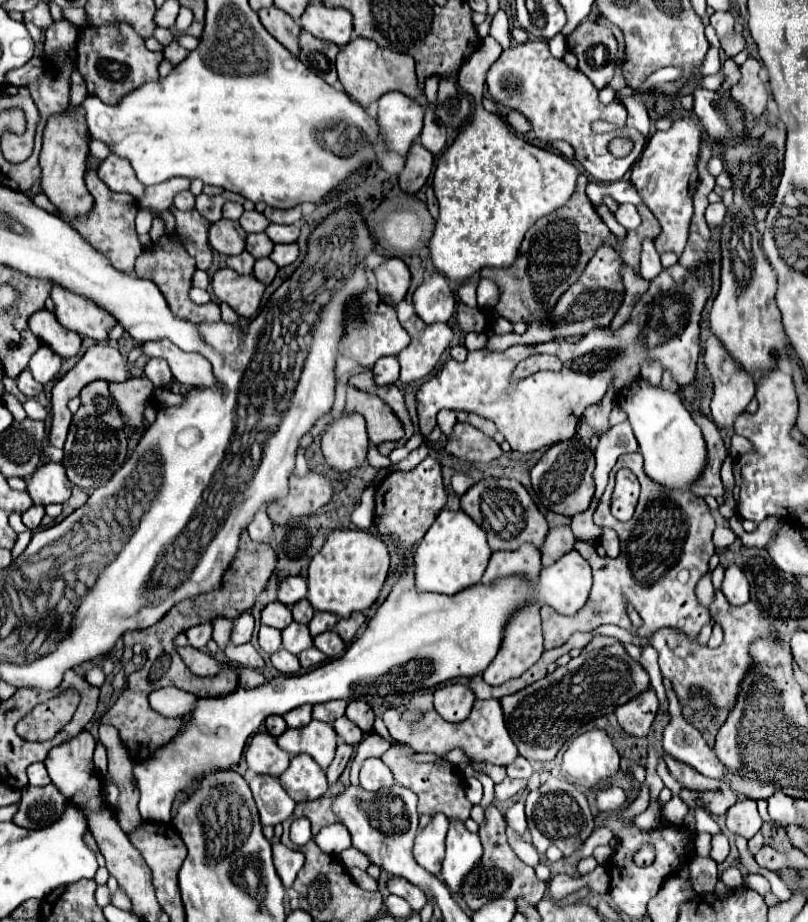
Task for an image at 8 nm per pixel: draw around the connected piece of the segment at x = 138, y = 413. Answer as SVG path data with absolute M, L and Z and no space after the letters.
M134 378L122 384L110 384L112 396L118 402L122 418L132 428L144 426L144 406L152 402L152 382L148 378Z

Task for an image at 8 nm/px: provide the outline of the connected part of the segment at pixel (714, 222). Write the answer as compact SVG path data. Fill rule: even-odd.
M716 202L716 204L710 204L708 208L706 208L706 222L710 224L710 226L718 226L718 224L722 224L722 220L726 215L726 206L722 204L722 202Z

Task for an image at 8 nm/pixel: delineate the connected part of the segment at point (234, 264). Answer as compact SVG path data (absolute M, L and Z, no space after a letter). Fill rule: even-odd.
M242 252L238 256L230 256L228 258L228 268L236 270L238 274L252 274L252 268L254 268L254 258L248 254L248 252Z

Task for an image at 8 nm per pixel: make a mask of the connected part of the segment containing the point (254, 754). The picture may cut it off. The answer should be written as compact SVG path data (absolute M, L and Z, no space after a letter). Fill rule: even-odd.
M260 732L250 740L246 762L252 772L278 778L288 768L290 756L282 748L278 748L274 736L270 736L268 732Z

